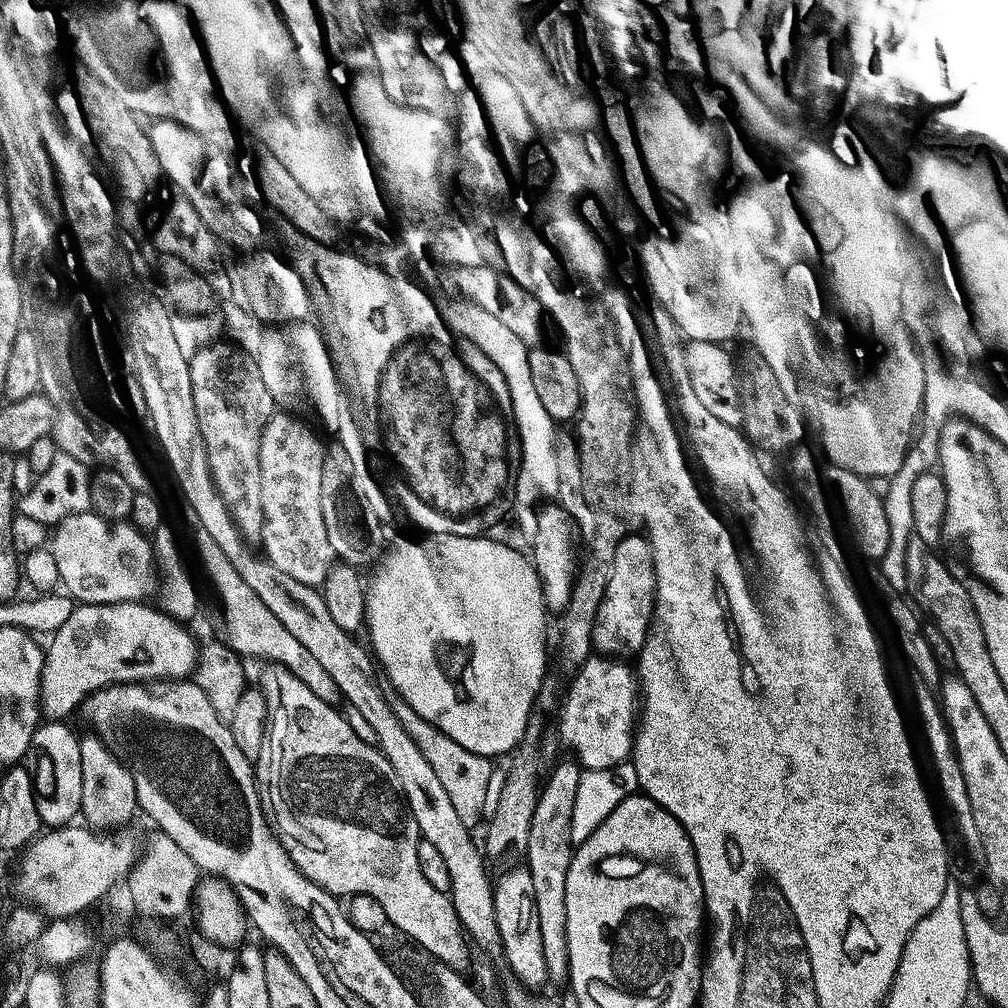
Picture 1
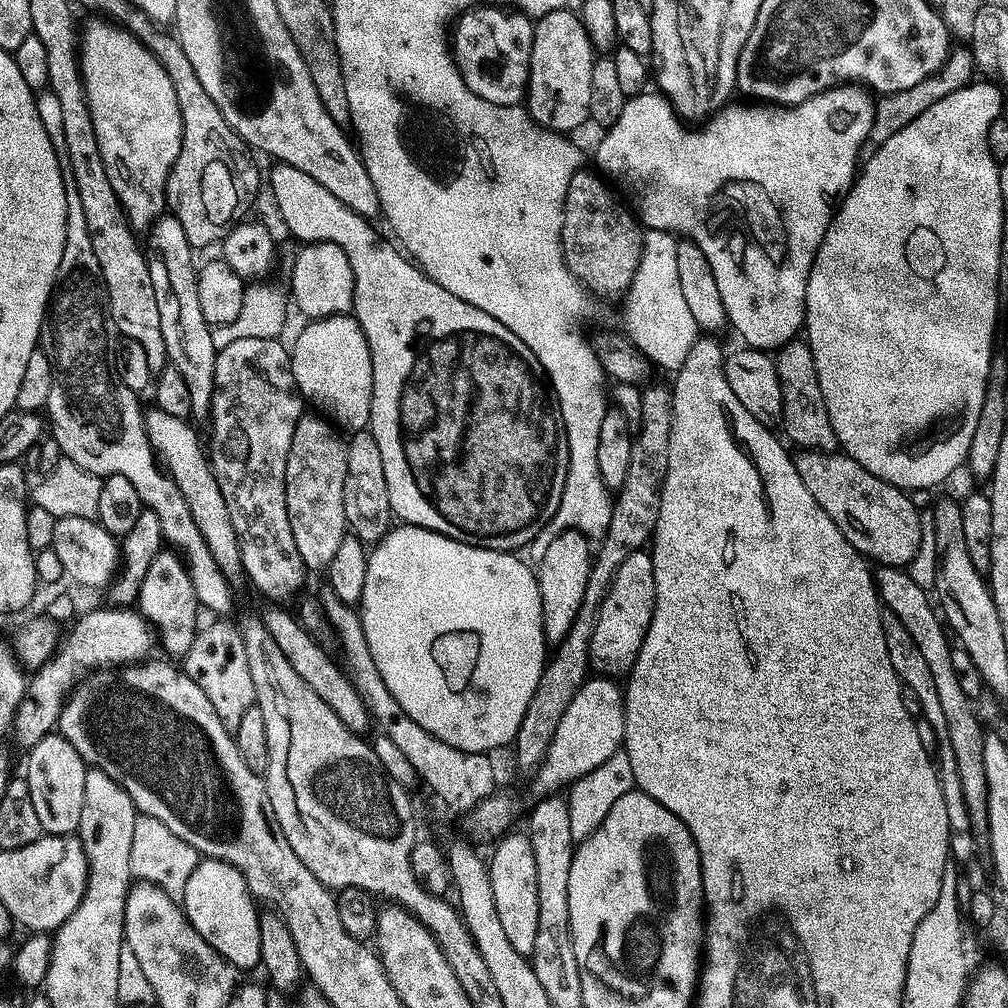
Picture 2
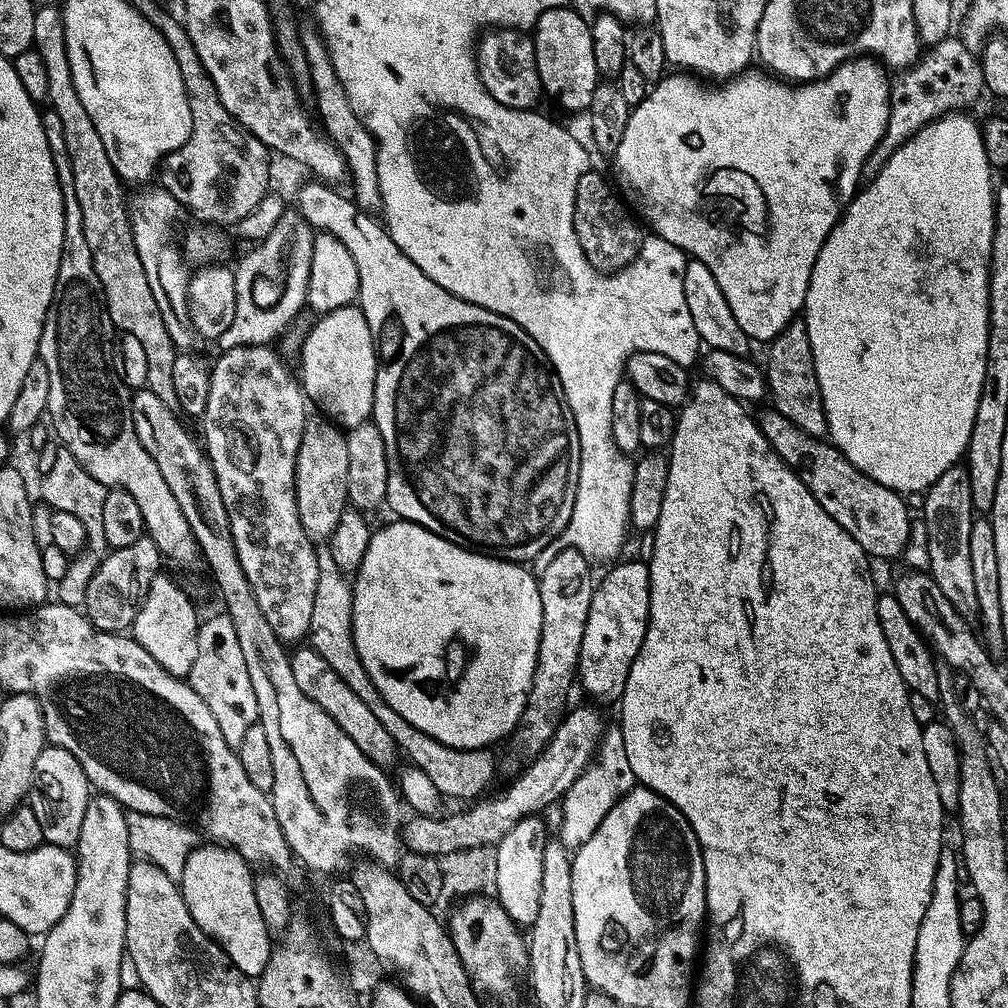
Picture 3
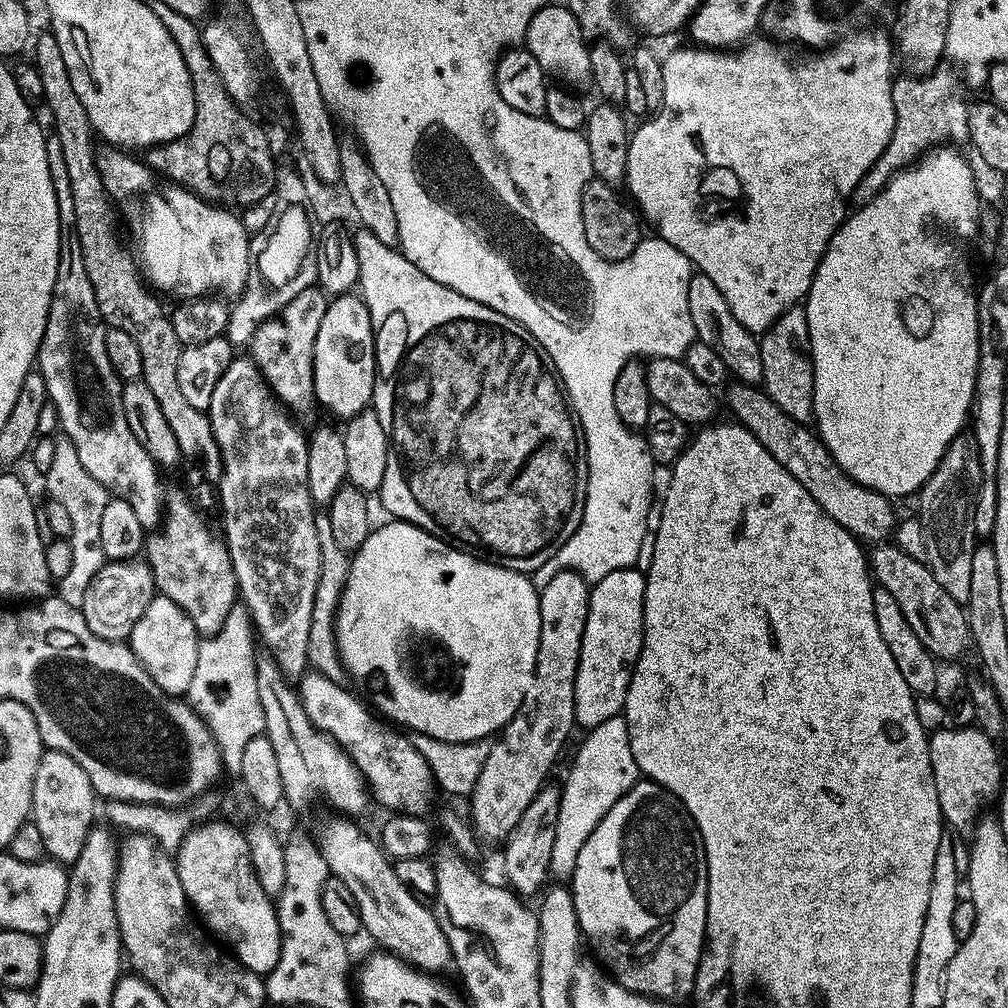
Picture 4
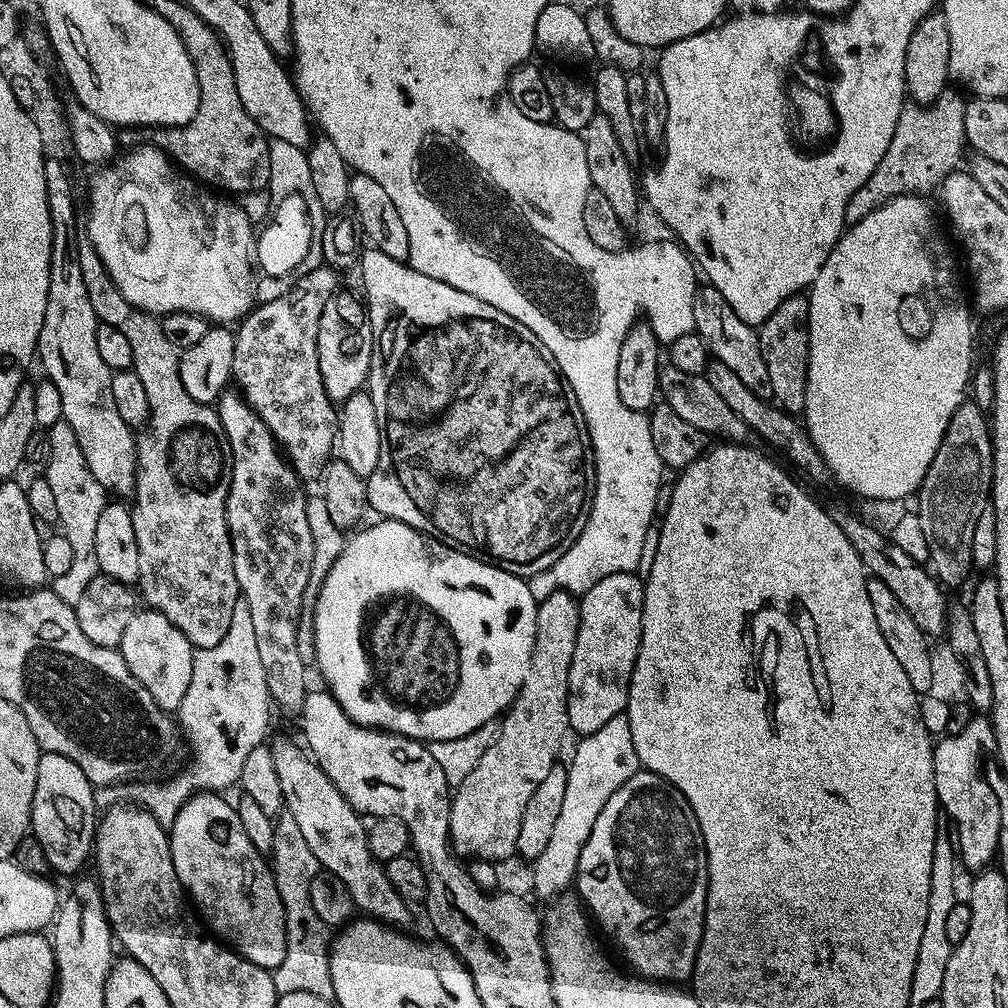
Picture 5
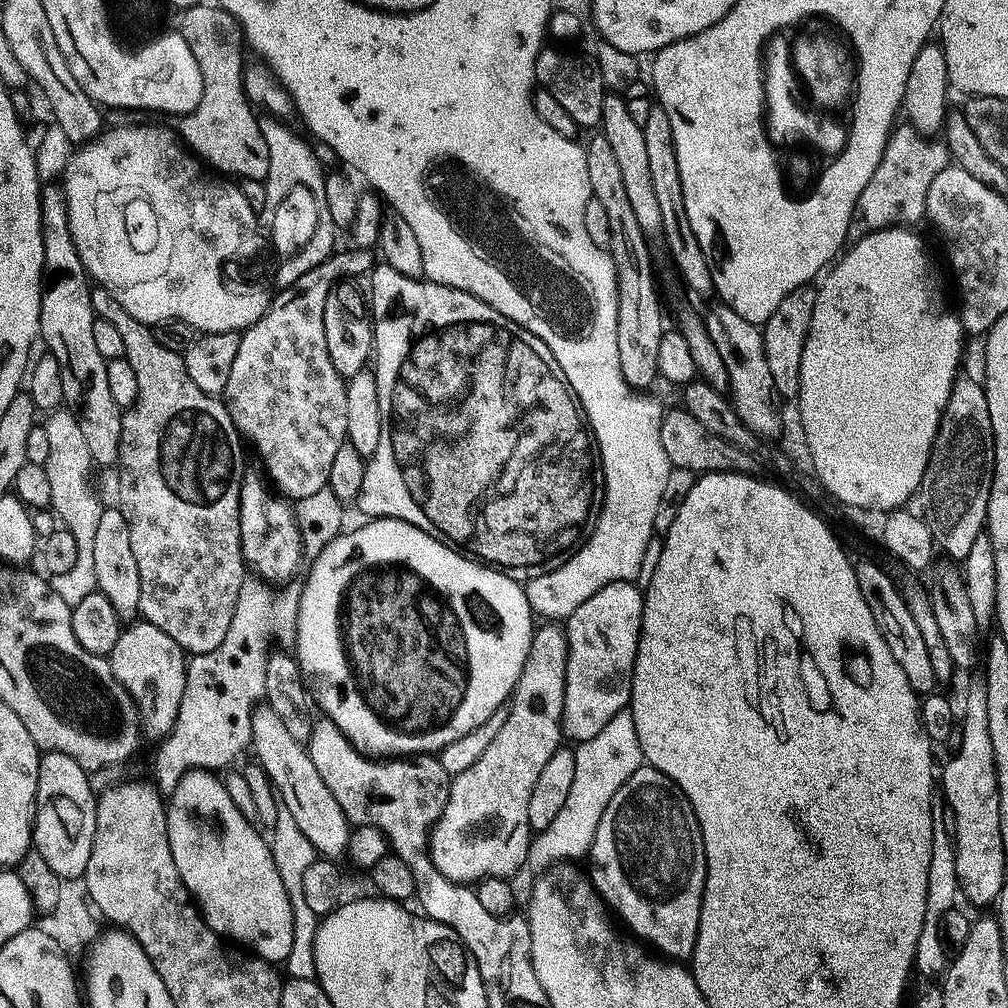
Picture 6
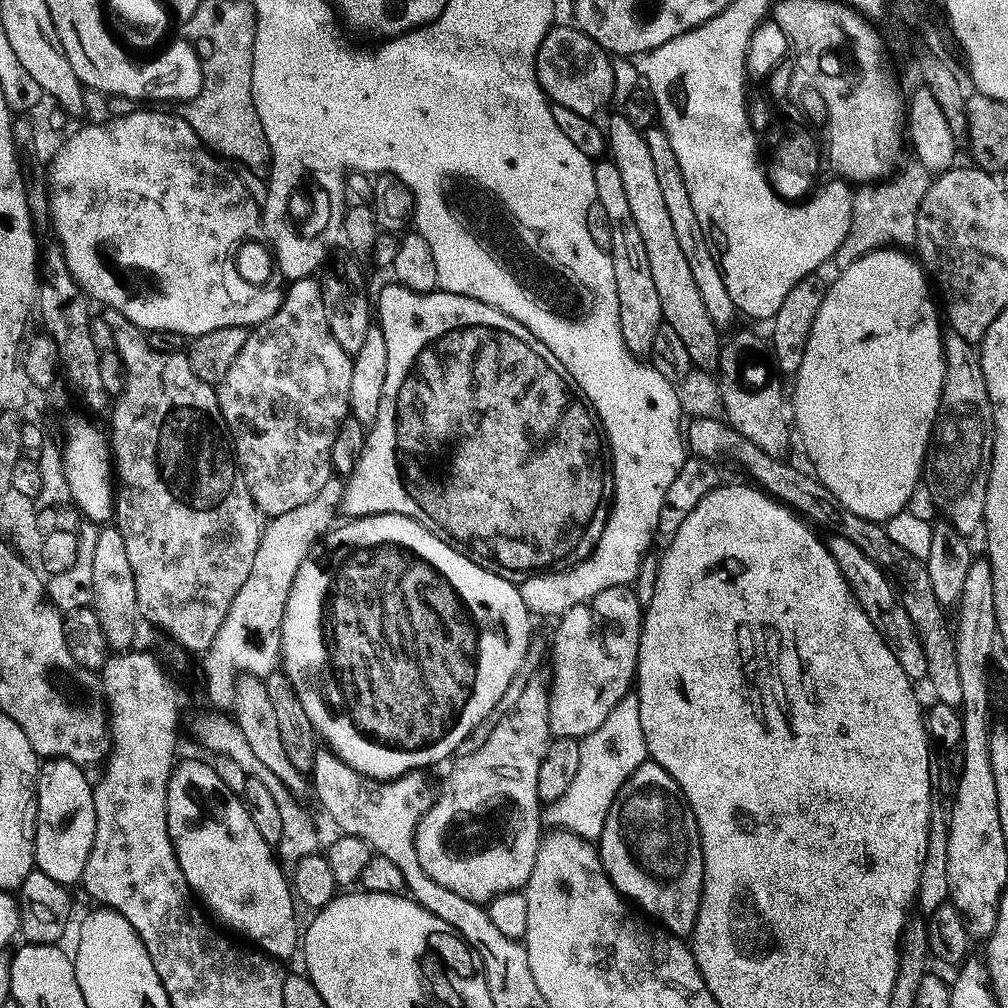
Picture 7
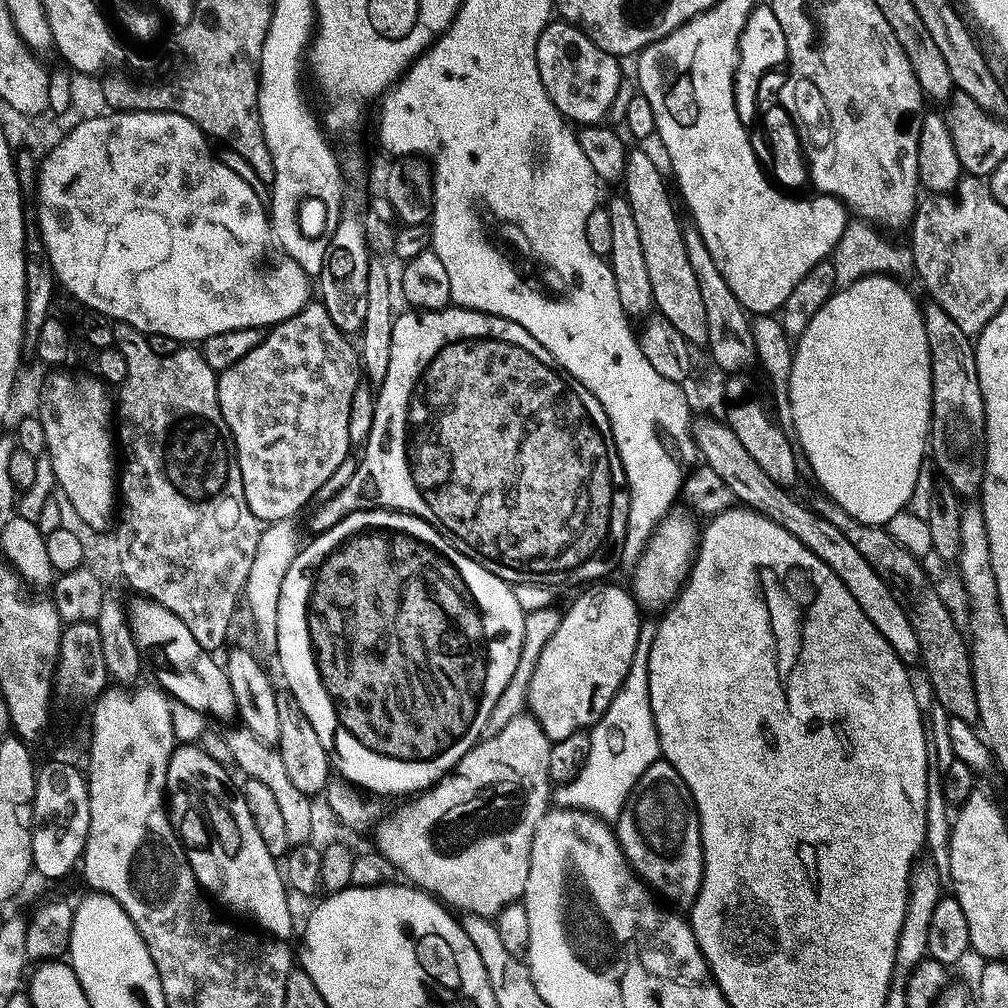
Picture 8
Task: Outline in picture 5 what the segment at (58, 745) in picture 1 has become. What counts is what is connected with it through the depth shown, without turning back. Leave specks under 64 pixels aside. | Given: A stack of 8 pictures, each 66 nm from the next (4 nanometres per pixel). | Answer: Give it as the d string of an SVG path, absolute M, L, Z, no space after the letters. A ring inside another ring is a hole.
M43 753L38 766L38 786L32 807L32 832L50 864L51 871L70 876L88 860L94 850L98 811L94 802L95 787L70 758Z

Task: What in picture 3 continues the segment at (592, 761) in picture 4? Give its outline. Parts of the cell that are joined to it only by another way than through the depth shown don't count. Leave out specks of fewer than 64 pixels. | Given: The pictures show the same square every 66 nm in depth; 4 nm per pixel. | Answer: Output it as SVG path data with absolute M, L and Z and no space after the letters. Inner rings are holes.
M612 726L605 731L604 739L596 750L592 765L585 770L582 778L574 782L568 795L562 801L564 813L560 816L560 832L558 838L569 850L578 850L598 834L598 826L606 822L606 814L637 788L636 775L630 766L630 757L626 755L626 742L619 727Z

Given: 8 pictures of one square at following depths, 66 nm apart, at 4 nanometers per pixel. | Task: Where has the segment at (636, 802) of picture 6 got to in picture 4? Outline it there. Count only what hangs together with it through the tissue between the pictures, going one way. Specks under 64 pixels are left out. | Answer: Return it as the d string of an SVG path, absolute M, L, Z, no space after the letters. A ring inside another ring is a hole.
M651 782L635 784L630 794L626 794L626 798L622 798L622 802L618 802L618 806L614 806L614 810L606 814L606 818L602 818L602 826L598 826L598 830L590 834L590 842L582 846L582 854L578 854L578 866L571 878L570 887L583 939L587 947L589 944L596 951L595 959L603 965L607 975L611 976L617 984L634 994L661 1002L684 1000L687 996L689 999L695 993L700 960L704 956L704 942L708 938L708 863L702 834L696 828L694 818L687 812L678 797L670 794L661 784Z

